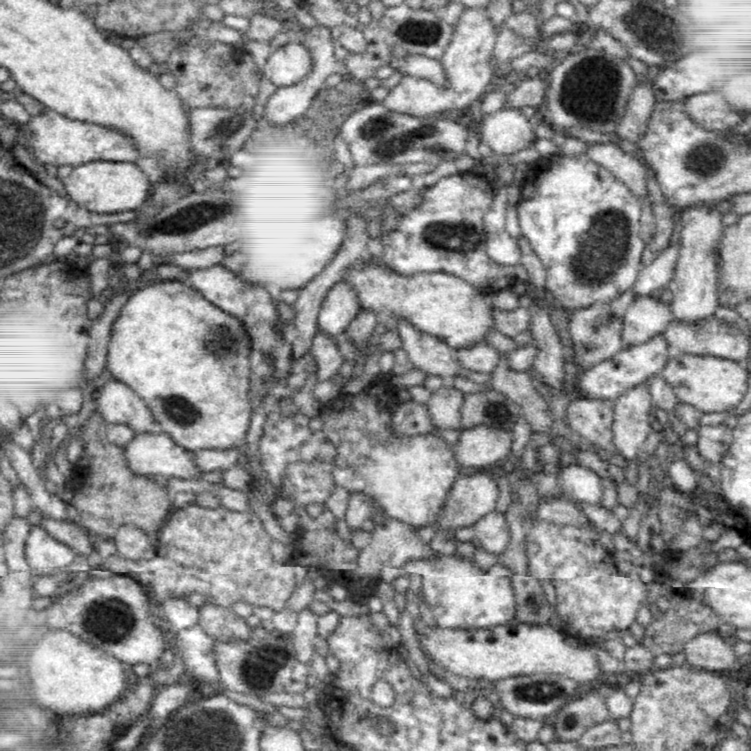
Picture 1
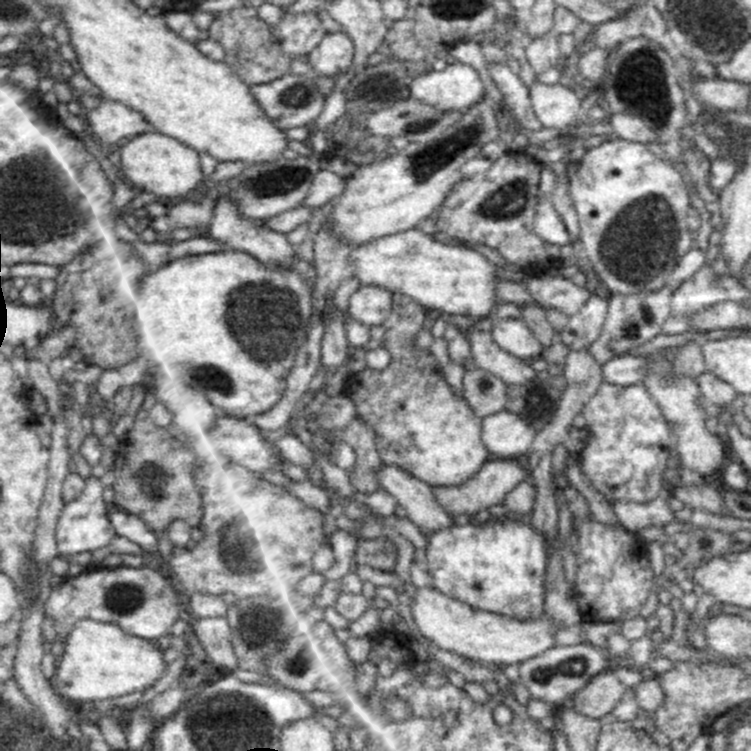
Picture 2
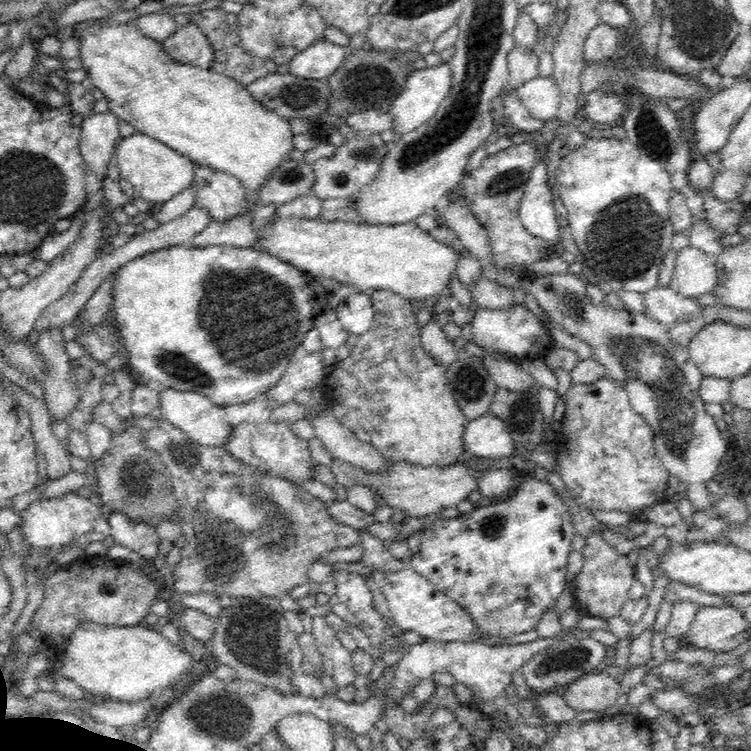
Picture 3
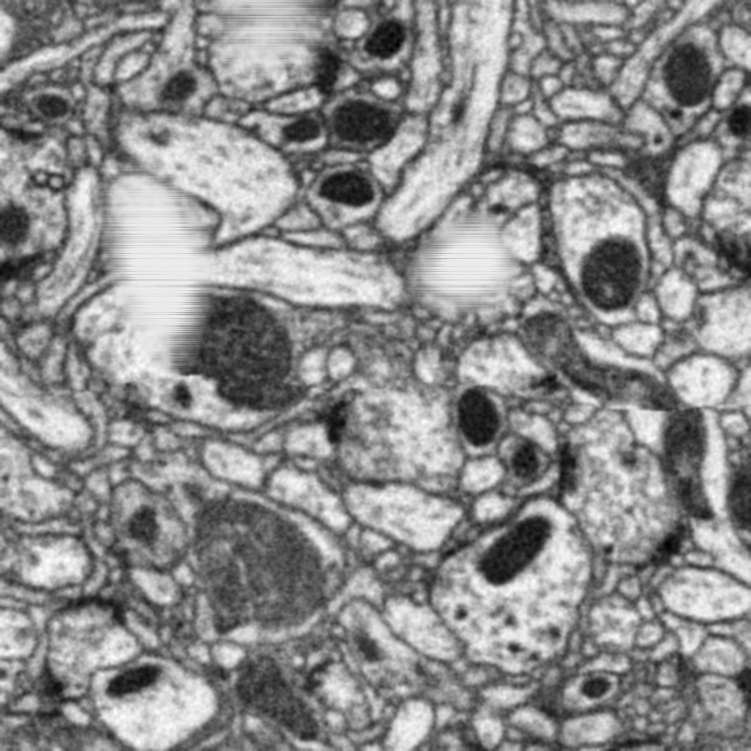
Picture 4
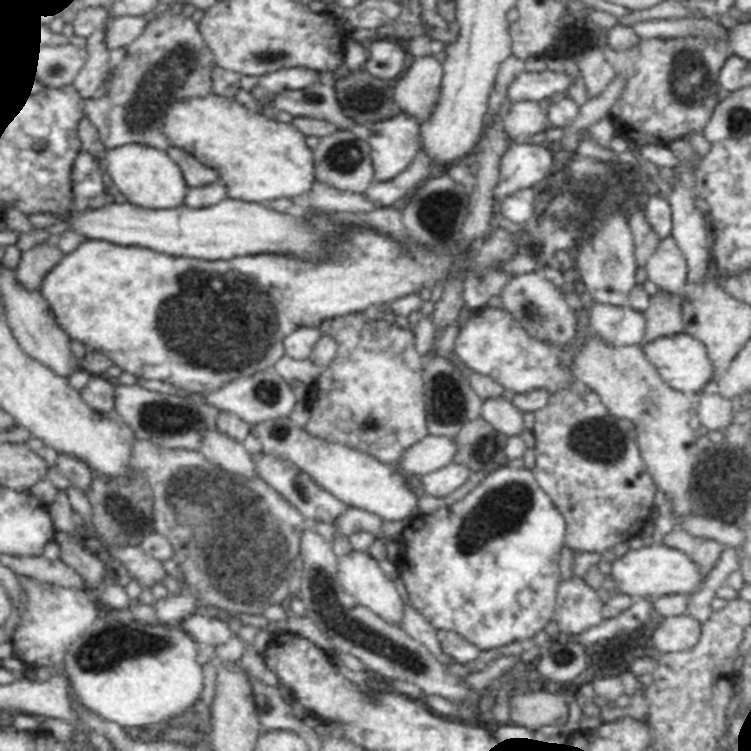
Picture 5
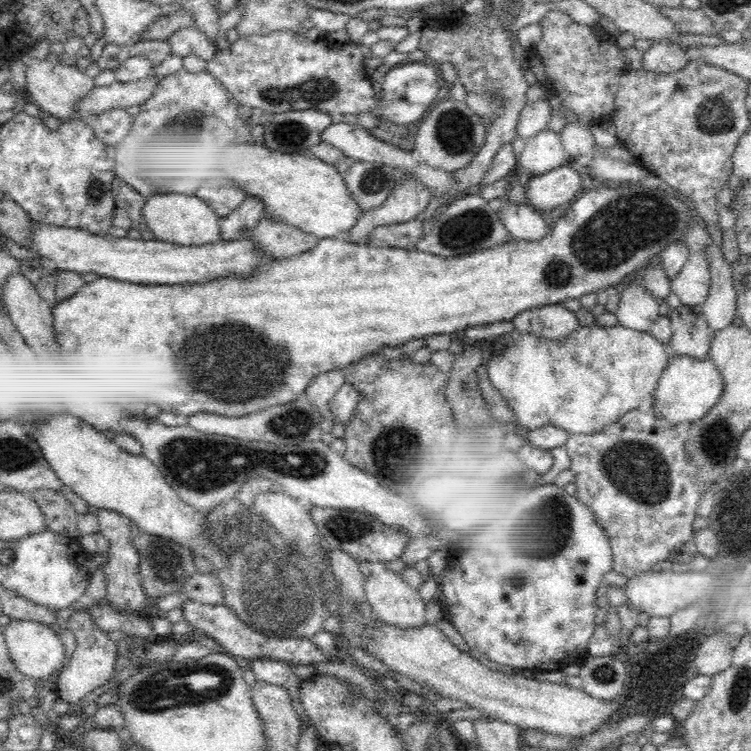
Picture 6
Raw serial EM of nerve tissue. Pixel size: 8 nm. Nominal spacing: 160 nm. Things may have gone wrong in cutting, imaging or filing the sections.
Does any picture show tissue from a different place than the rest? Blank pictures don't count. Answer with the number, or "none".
none

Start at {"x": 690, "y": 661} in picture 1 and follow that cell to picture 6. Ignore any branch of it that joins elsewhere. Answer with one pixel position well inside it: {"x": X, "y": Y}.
{"x": 715, "y": 654}

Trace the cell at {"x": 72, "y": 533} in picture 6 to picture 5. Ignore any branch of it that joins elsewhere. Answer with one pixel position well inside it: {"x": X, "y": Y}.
{"x": 18, "y": 467}

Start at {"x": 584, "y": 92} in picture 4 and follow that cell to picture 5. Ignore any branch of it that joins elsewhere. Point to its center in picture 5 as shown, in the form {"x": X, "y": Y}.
{"x": 529, "y": 87}

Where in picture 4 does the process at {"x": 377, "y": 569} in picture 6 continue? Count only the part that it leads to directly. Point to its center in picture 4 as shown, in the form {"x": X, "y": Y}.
{"x": 420, "y": 627}

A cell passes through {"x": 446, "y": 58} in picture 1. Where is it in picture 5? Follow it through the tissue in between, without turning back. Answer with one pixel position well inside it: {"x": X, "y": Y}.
{"x": 394, "y": 143}

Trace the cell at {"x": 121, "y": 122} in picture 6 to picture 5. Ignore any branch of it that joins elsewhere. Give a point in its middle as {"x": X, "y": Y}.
{"x": 92, "y": 77}

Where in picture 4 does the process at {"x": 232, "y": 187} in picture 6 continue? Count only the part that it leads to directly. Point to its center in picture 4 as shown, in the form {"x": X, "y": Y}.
{"x": 196, "y": 216}

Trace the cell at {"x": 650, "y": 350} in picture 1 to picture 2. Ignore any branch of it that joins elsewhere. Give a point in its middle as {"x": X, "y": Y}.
{"x": 627, "y": 371}

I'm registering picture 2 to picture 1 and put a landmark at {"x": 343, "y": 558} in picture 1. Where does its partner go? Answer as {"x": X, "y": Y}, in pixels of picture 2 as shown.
{"x": 376, "y": 533}

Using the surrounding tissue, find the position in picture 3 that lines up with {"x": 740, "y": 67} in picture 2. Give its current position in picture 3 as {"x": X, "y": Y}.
{"x": 719, "y": 57}

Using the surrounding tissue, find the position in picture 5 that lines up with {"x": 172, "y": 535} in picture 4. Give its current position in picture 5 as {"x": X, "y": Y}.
{"x": 133, "y": 499}

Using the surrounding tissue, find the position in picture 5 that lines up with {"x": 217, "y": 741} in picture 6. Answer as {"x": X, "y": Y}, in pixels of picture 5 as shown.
{"x": 183, "y": 706}

